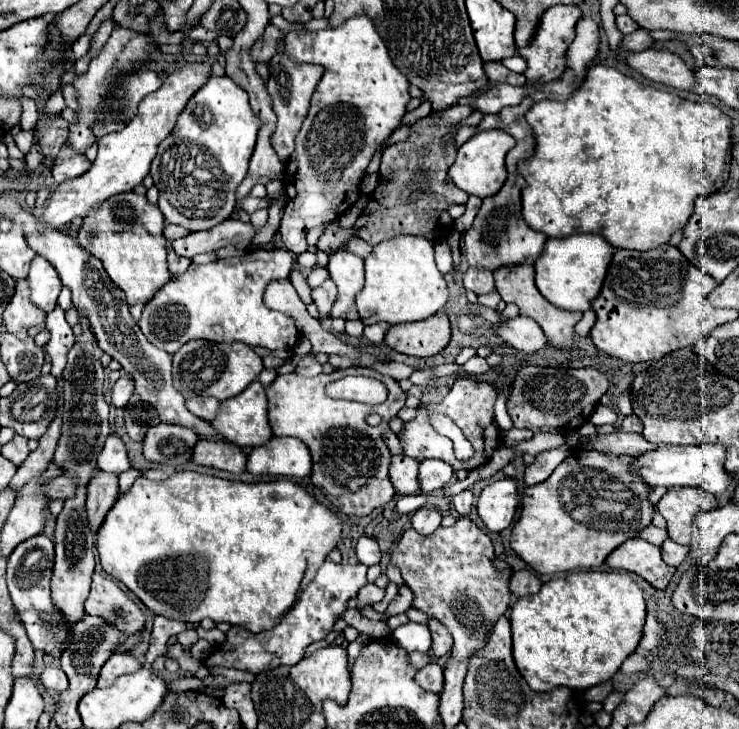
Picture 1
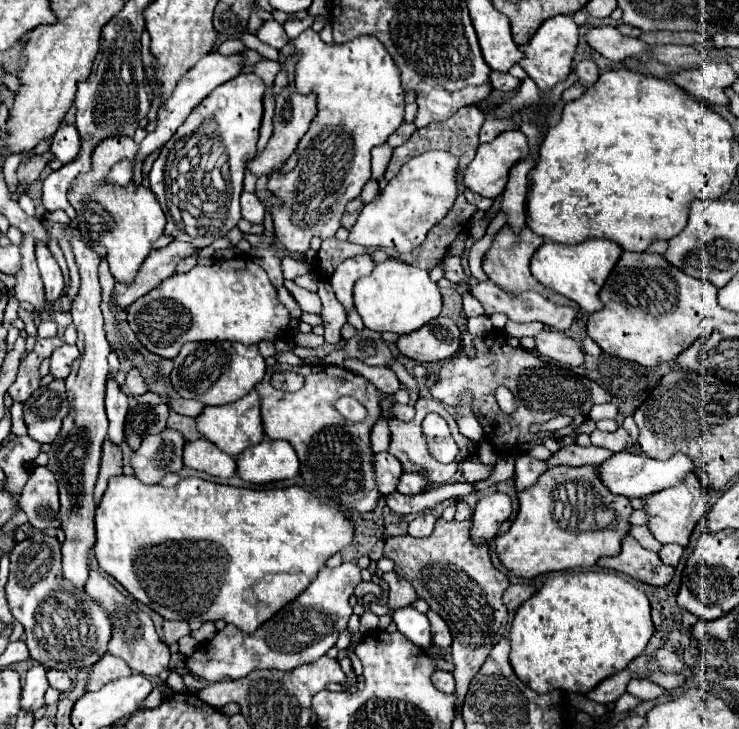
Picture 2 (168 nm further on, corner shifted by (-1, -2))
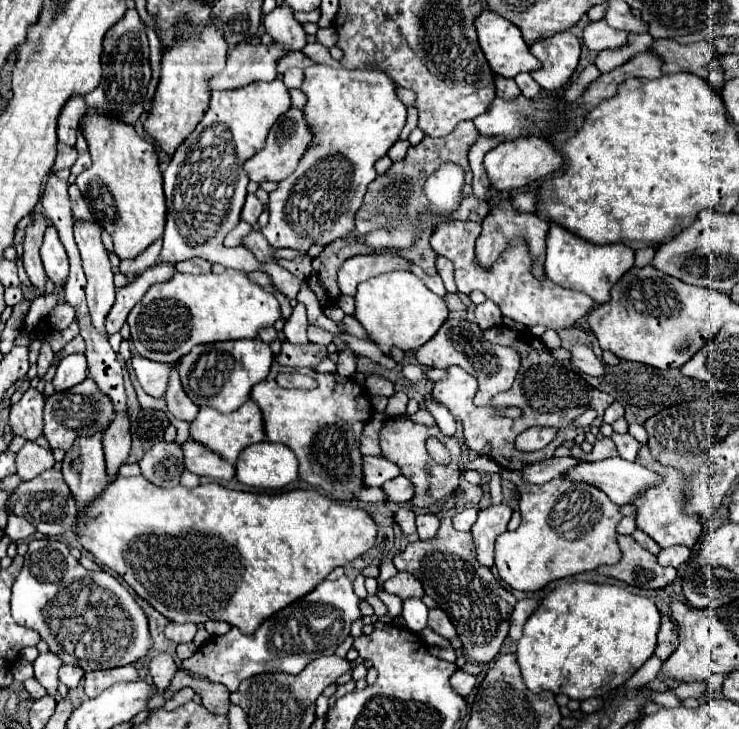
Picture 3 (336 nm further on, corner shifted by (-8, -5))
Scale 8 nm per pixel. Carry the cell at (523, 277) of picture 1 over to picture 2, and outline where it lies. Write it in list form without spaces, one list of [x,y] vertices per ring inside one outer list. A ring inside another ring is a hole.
[[[504,225],[504,227],[494,235],[492,247],[490,247],[488,253],[484,255],[482,269],[484,269],[484,273],[488,275],[490,281],[494,281],[496,285],[500,285],[502,289],[506,289],[506,291],[510,291],[510,293],[520,293],[520,291],[524,291],[524,289],[536,289],[538,293],[542,293],[544,297],[548,297],[548,299],[552,299],[552,301],[556,301],[556,303],[566,303],[566,305],[570,305],[566,297],[562,297],[560,293],[556,293],[556,291],[540,285],[540,283],[532,277],[532,273],[530,273],[530,259],[532,259],[534,251],[536,251],[542,243],[544,243],[544,239],[542,239],[540,235],[536,235],[536,233],[532,233],[530,227],[524,227],[520,233],[512,233],[512,229],[508,229],[508,225]]]

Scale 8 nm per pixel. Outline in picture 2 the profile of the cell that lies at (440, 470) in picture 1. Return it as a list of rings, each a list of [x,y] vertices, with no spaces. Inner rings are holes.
[[[402,473],[396,489],[400,493],[404,493],[404,495],[416,495],[416,493],[424,491],[428,485],[430,483],[422,475],[418,475],[418,473]]]

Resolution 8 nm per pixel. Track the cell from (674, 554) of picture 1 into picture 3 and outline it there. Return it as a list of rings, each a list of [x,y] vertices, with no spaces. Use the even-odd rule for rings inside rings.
[[[671,546],[671,548],[661,550],[657,560],[659,560],[661,566],[673,566],[673,568],[677,568],[683,562],[687,562],[689,556],[691,556],[691,552],[687,548],[683,548],[683,546]]]

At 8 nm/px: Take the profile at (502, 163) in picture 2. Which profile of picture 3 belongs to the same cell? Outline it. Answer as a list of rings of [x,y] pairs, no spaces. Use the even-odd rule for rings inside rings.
[[[519,138],[519,140],[501,142],[493,150],[489,150],[485,154],[483,166],[487,172],[489,186],[495,188],[497,192],[505,192],[505,190],[509,192],[509,190],[527,186],[533,180],[539,180],[539,178],[547,176],[549,172],[557,170],[561,166],[561,156],[553,150],[553,146],[549,144],[547,138]]]

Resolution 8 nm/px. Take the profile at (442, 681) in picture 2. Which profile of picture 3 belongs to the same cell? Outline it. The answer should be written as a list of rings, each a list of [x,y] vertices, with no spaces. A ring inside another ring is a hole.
[[[457,670],[457,672],[449,678],[451,688],[453,688],[457,694],[461,694],[461,696],[467,696],[467,694],[473,690],[475,682],[477,682],[477,678],[475,678],[473,674],[467,674],[467,672],[461,672],[461,670]]]

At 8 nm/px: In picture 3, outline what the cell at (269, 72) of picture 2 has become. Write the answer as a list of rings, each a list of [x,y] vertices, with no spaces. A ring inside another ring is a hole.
[[[291,68],[283,74],[283,82],[288,89],[301,88],[304,81],[304,72],[301,68]]]

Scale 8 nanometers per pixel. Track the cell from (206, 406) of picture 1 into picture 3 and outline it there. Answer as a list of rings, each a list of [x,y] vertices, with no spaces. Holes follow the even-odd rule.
[[[177,368],[171,370],[171,376],[169,376],[169,386],[167,386],[167,392],[165,392],[165,400],[167,400],[167,406],[169,406],[169,412],[179,418],[179,420],[187,420],[187,422],[193,422],[197,412],[199,412],[199,406],[193,404],[189,400],[189,396],[183,392],[183,386],[179,382],[179,372]]]

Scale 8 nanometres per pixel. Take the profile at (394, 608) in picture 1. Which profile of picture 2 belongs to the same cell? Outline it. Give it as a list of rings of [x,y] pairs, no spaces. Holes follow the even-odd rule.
[[[390,571],[386,575],[382,575],[382,579],[390,585],[390,599],[388,599],[388,605],[392,609],[400,609],[404,605],[412,605],[414,599],[416,599],[416,591],[414,587],[404,579],[400,577],[398,573]]]

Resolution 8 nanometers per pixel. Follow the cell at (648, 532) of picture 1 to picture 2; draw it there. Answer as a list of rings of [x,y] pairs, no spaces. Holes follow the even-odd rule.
[[[642,525],[642,527],[630,527],[630,531],[628,531],[644,549],[648,549],[648,551],[660,551],[662,549],[662,545],[654,539],[654,535],[650,533],[650,529],[646,527],[646,525]]]

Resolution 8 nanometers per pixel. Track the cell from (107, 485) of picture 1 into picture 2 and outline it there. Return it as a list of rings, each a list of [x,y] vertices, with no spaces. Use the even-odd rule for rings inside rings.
[[[104,441],[102,445],[102,465],[100,465],[100,475],[96,481],[96,489],[94,489],[94,499],[96,503],[100,501],[100,497],[106,491],[108,479],[112,475],[122,475],[122,449],[118,445],[112,445],[112,441]]]

